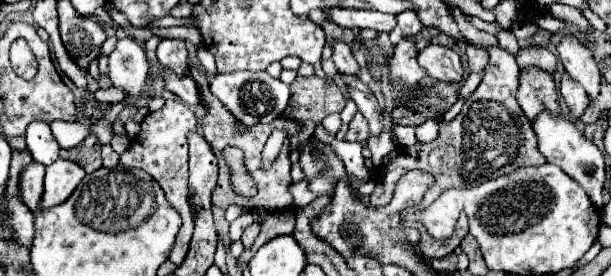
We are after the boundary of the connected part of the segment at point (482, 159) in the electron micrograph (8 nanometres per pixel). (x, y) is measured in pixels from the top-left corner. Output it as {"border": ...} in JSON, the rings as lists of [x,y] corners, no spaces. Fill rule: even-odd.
{"border":[[[500,47],[488,49],[490,63],[484,71],[484,79],[478,89],[464,101],[462,111],[448,125],[440,123],[440,135],[432,143],[416,143],[412,147],[398,145],[394,155],[386,155],[376,179],[376,189],[370,195],[372,207],[382,207],[390,201],[396,181],[410,169],[424,169],[434,175],[436,183],[424,197],[424,205],[430,205],[436,197],[452,187],[476,187],[496,175],[512,173],[518,167],[540,167],[546,163],[538,151],[538,139],[528,123],[526,115],[516,103],[516,91],[520,85],[520,67],[514,55]]]}

